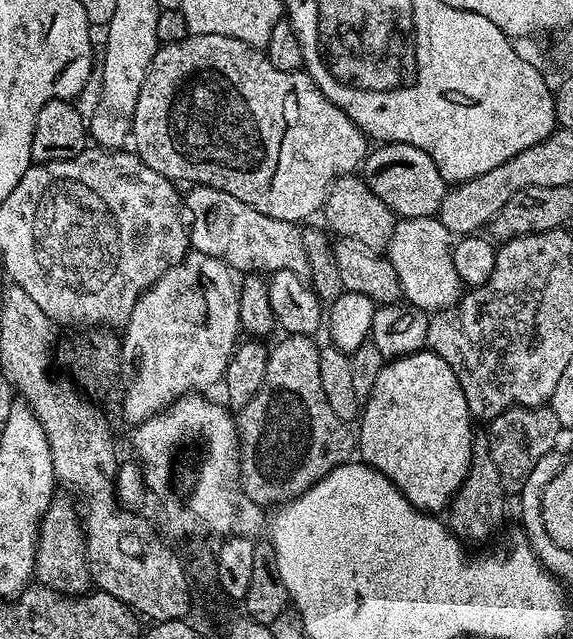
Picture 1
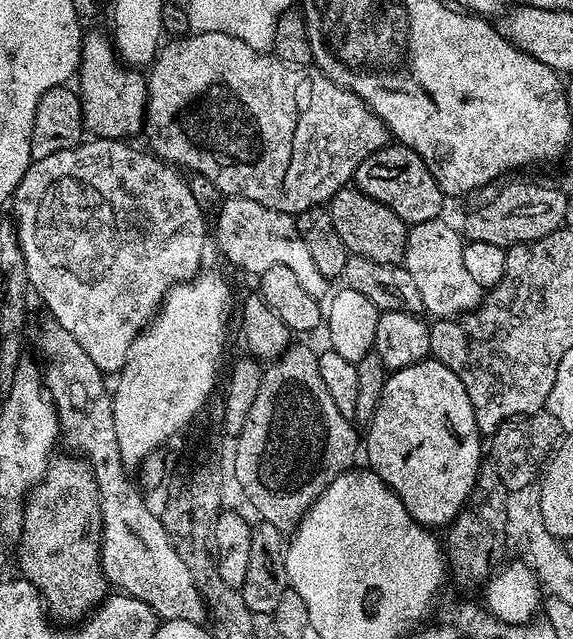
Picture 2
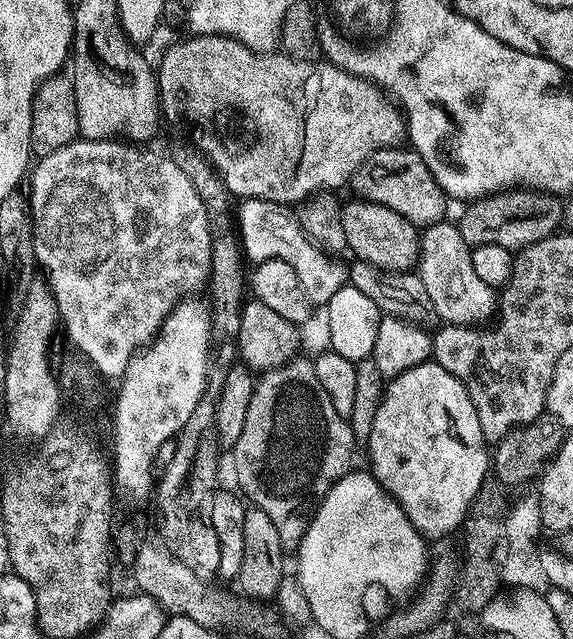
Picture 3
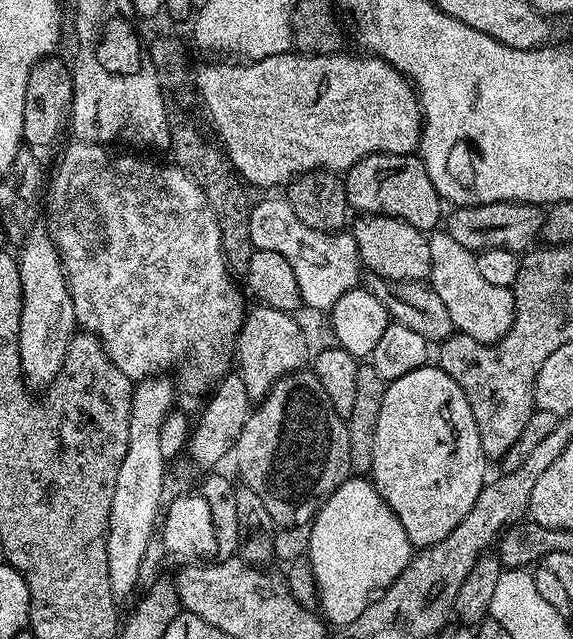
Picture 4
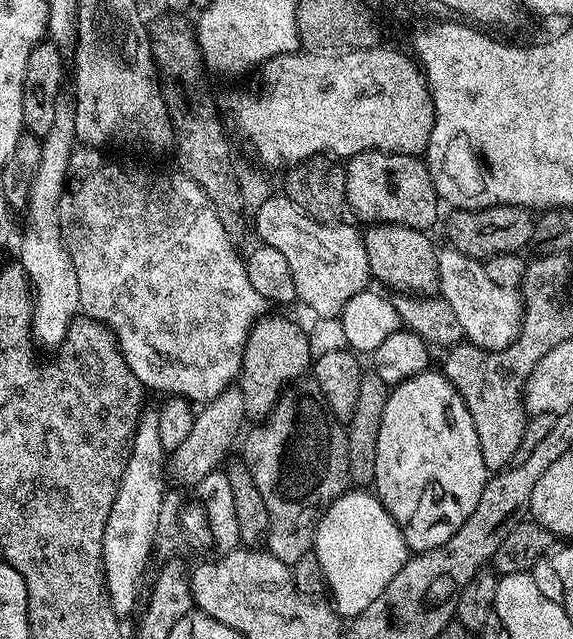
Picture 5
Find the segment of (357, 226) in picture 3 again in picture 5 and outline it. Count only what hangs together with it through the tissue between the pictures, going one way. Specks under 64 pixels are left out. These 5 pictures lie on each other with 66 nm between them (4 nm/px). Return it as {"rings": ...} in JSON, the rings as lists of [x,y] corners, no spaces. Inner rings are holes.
{"rings":[[[377,224],[363,233],[368,270],[373,281],[389,284],[396,294],[432,298],[440,291],[438,278],[438,248],[432,245],[428,232],[397,224]]]}

